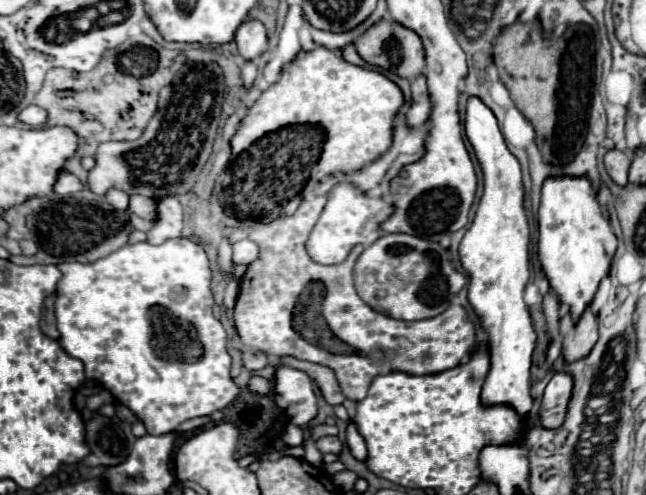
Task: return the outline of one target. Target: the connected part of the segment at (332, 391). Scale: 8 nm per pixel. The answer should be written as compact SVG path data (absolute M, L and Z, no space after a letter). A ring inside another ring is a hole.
M285 357L285 361L281 361L283 365L287 367L295 367L295 369L301 369L305 371L319 387L323 399L329 403L329 405L339 405L343 403L343 395L341 395L341 389L339 389L339 383L335 379L335 373L329 369L329 367L323 367L323 365L317 365L317 363L309 363L309 361L297 361L295 357ZM333 397L339 397L337 401L331 401Z

